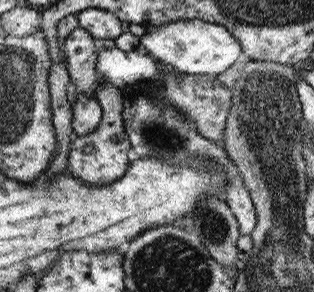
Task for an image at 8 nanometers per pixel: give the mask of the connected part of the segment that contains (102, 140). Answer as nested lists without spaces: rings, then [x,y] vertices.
[[[98,84],[95,87],[95,95],[103,109],[103,122],[93,134],[73,139],[68,154],[67,173],[81,179],[83,183],[103,187],[113,181],[117,182],[117,179],[123,178],[129,171],[131,166],[129,150],[132,145],[124,130],[124,120],[122,119],[123,93],[113,85]]]

